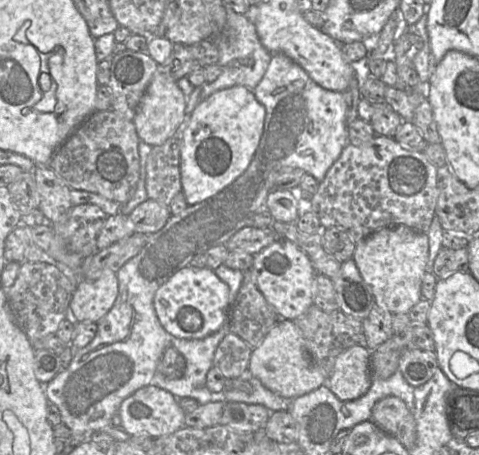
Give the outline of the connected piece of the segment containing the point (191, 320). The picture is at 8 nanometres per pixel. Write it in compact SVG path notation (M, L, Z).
M191 265L177 271L155 293L154 307L163 328L174 338L203 339L217 332L228 323L228 313L231 303L229 288L209 267L196 268Z

